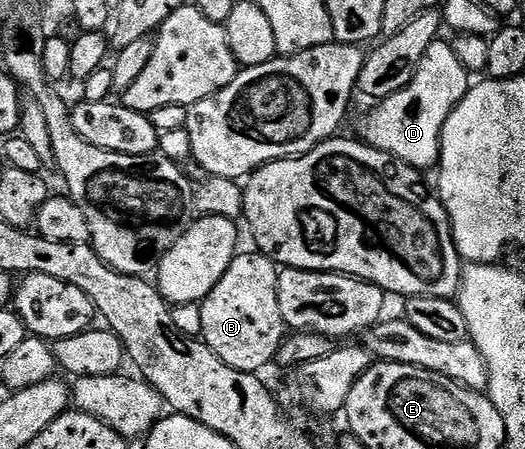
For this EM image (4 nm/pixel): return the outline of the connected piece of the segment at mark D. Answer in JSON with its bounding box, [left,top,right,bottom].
[365,38,471,169]

